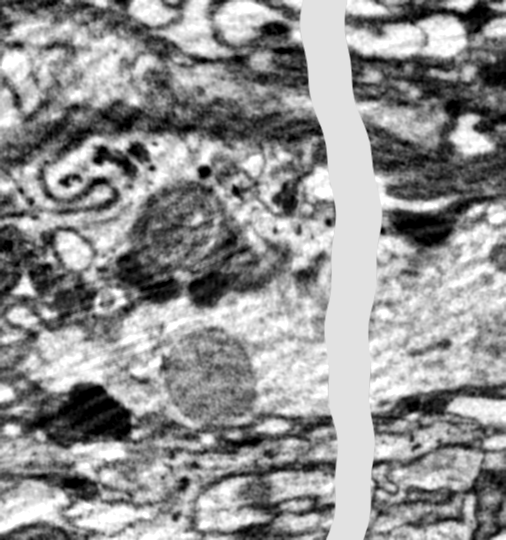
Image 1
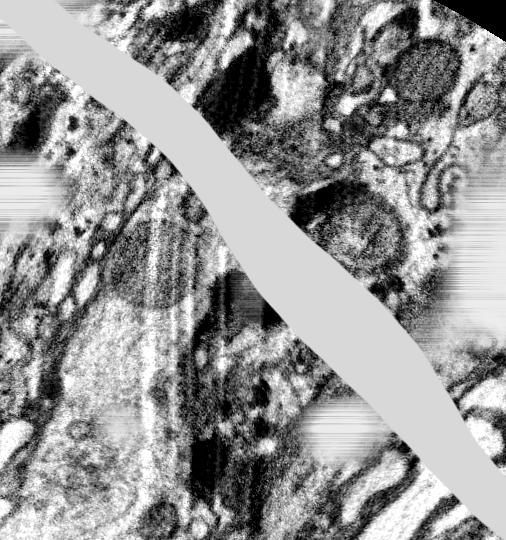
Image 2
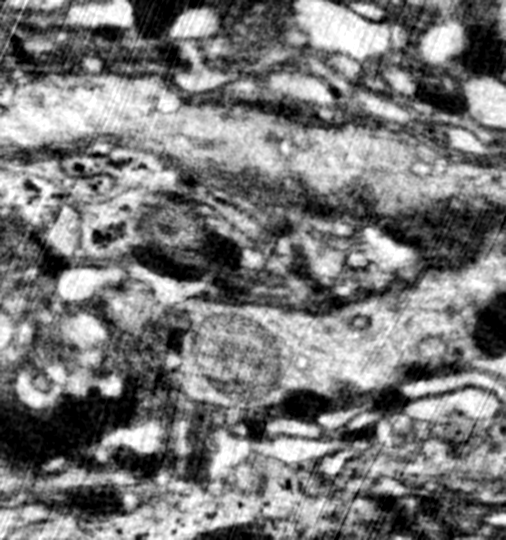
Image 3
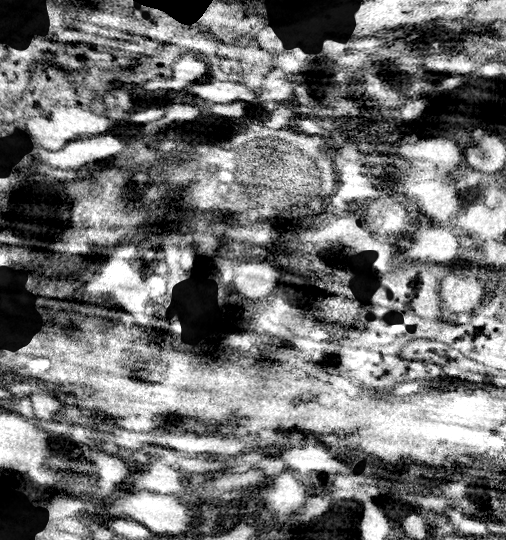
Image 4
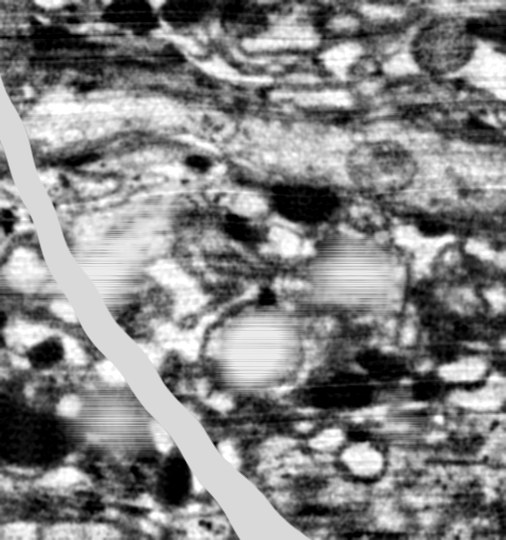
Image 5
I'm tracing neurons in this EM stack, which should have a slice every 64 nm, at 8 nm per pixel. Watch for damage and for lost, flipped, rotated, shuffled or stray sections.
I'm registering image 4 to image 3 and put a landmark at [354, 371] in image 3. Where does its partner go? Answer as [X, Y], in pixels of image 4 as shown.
[161, 162]

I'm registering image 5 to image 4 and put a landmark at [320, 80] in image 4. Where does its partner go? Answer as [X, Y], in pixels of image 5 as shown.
[171, 476]

